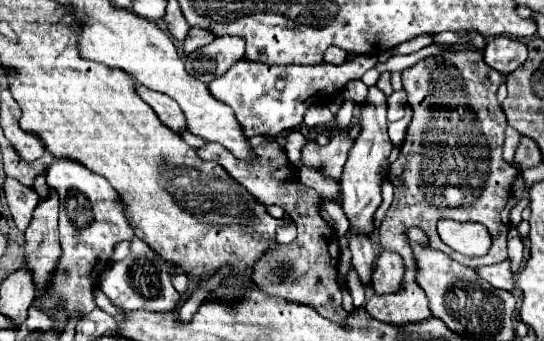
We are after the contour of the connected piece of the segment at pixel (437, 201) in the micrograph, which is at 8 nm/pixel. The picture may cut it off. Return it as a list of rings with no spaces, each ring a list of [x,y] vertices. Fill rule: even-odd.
[[[459,49],[435,57],[427,57],[413,67],[405,69],[401,73],[403,77],[403,89],[407,91],[409,105],[413,107],[413,119],[407,127],[405,143],[399,151],[399,157],[395,163],[389,167],[389,181],[395,187],[395,199],[379,227],[379,241],[381,247],[397,251],[403,261],[405,261],[405,275],[403,275],[403,285],[397,293],[387,293],[387,295],[373,295],[365,309],[373,319],[393,323],[393,325],[405,325],[405,323],[415,323],[431,317],[429,301],[425,297],[425,291],[417,285],[417,263],[413,261],[413,247],[409,245],[409,237],[405,237],[405,229],[419,227],[427,235],[427,243],[431,249],[447,253],[451,259],[467,265],[467,267],[481,267],[481,265],[493,265],[499,263],[507,257],[507,231],[509,231],[509,213],[511,209],[523,199],[525,193],[525,179],[517,167],[507,163],[501,155],[501,147],[505,141],[505,113],[497,103],[497,89],[499,85],[507,83],[509,75],[501,75],[495,69],[489,69],[485,65],[483,53],[481,51],[471,51],[471,49]],[[439,219],[453,219],[453,221],[477,221],[483,223],[493,239],[493,245],[487,255],[483,257],[465,257],[445,243],[441,243],[437,235],[437,221]]]

